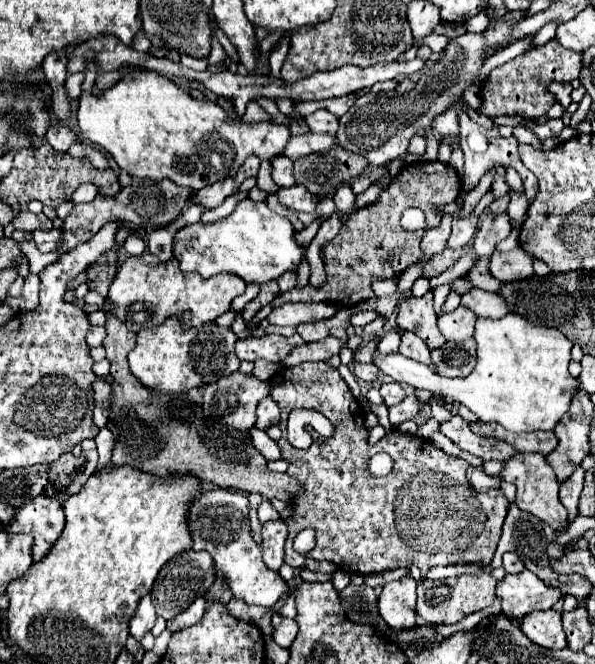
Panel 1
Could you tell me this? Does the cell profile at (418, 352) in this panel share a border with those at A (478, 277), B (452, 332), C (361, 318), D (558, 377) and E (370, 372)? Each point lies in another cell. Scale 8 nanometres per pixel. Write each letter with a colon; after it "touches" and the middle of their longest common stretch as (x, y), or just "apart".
A: apart
B: apart
C: apart
D: touches (416, 360)
E: apart

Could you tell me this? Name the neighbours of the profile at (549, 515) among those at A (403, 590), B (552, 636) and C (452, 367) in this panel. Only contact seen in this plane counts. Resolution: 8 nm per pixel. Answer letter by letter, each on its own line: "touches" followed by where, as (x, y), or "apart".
A: apart
B: apart
C: apart

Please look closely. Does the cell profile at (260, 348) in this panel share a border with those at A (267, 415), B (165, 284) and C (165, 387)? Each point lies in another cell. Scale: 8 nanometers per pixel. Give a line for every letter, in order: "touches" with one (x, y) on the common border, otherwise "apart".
A: apart
B: apart
C: touches (235, 351)

